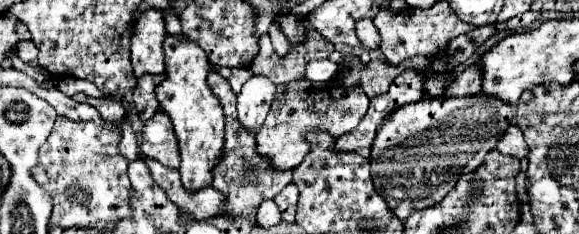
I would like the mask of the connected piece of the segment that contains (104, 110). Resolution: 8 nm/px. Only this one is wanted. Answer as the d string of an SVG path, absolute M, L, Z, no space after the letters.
M76 93L72 99L78 101L78 103L88 103L88 105L92 105L92 107L98 111L98 115L100 115L104 121L108 121L108 123L122 123L122 119L124 119L124 107L122 107L120 101L94 99L94 97L88 97L88 95L84 95L84 93Z

